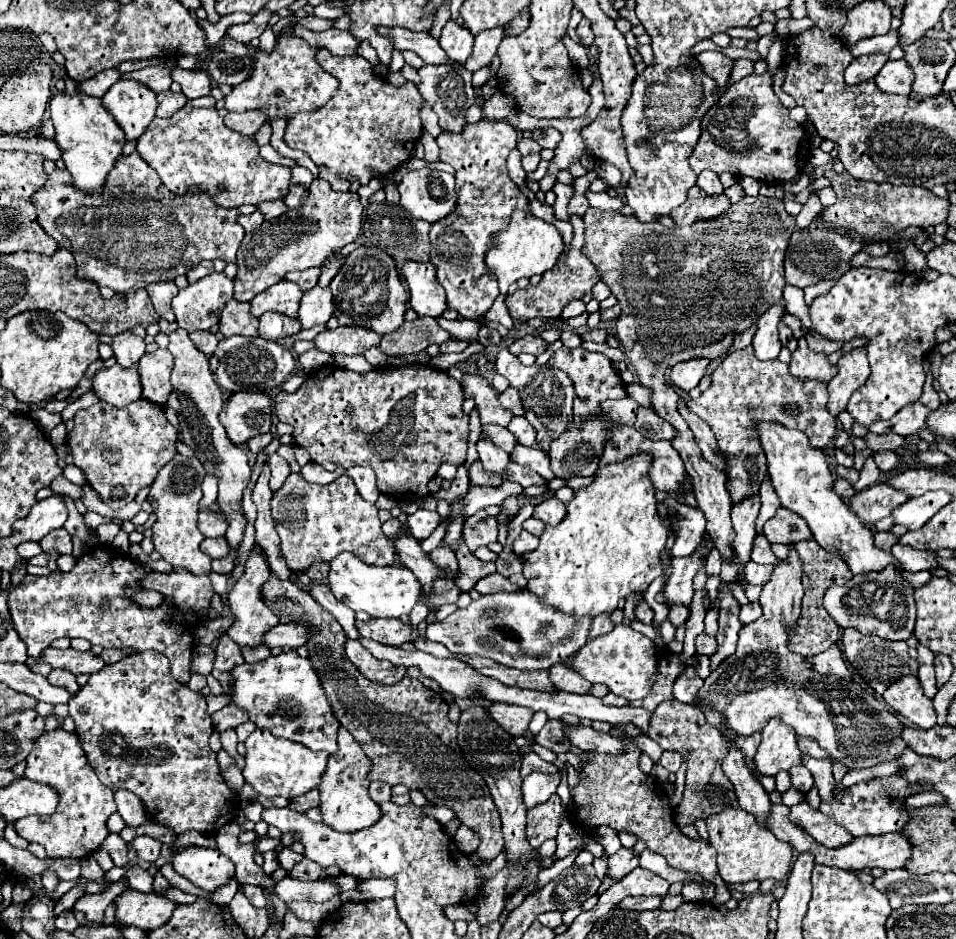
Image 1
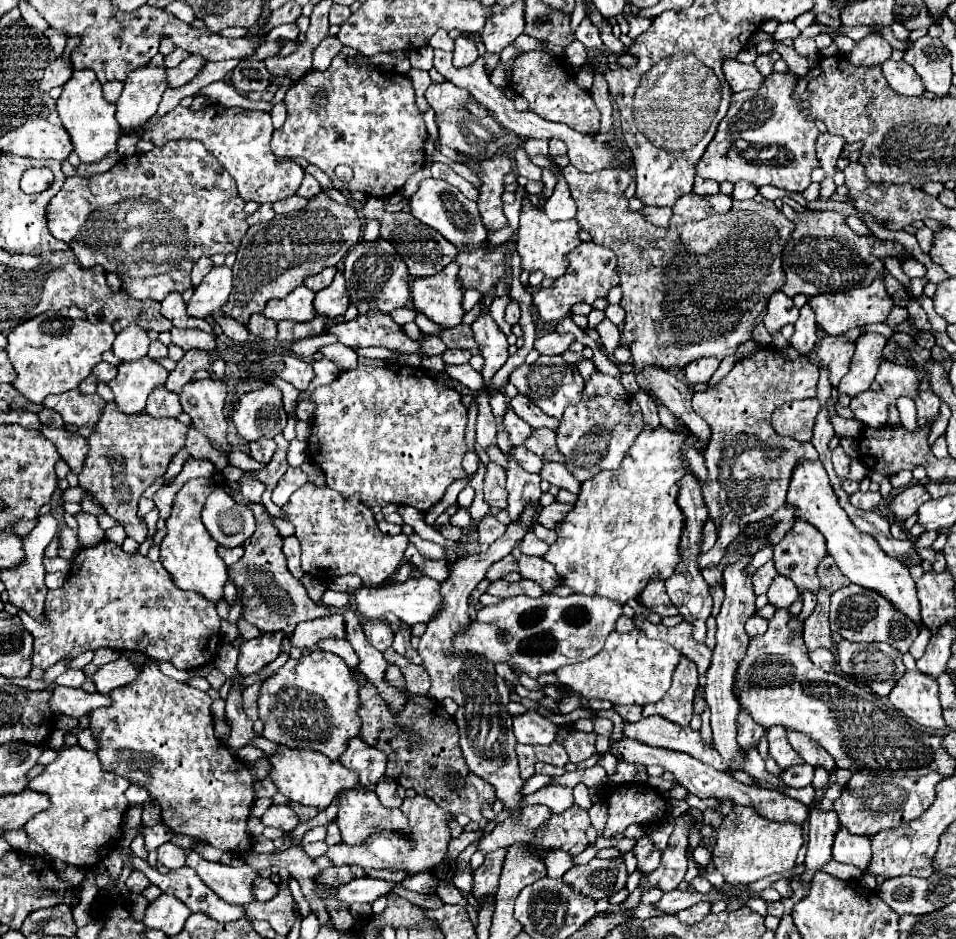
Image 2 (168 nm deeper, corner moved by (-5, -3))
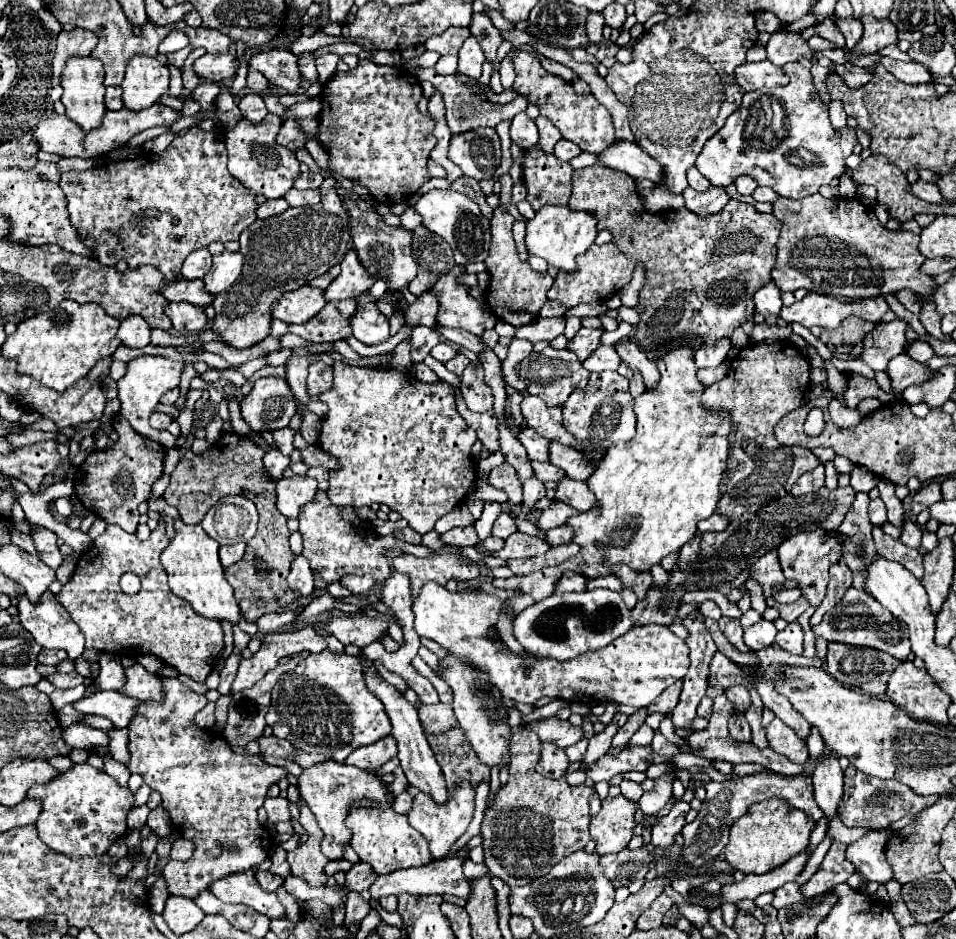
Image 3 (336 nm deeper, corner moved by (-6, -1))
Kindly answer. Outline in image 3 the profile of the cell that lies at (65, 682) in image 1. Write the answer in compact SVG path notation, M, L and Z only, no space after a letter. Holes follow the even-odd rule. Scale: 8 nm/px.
M53 672L53 674L47 674L45 680L49 680L55 688L75 688L79 684L83 684L83 676L77 674L77 672L69 672L69 674L61 674L61 672Z

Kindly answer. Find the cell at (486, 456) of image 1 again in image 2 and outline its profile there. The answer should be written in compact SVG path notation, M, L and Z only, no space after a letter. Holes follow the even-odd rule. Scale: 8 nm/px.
M480 390L476 396L476 402L480 406L478 410L478 424L476 424L476 442L480 444L482 450L488 450L490 446L496 446L496 420L492 414L492 408L488 404L486 390Z

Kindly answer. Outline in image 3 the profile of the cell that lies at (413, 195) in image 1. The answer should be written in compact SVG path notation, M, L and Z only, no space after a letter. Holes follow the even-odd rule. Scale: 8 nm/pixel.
M429 190L413 208L423 216L423 226L441 236L453 248L457 266L469 266L487 258L491 244L489 220L481 214L479 206L471 198L455 190Z

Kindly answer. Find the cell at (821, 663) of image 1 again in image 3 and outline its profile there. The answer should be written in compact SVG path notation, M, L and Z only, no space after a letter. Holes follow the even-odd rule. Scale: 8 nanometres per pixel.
M789 624L783 632L777 632L775 646L787 650L789 654L803 654L803 630L799 624Z

